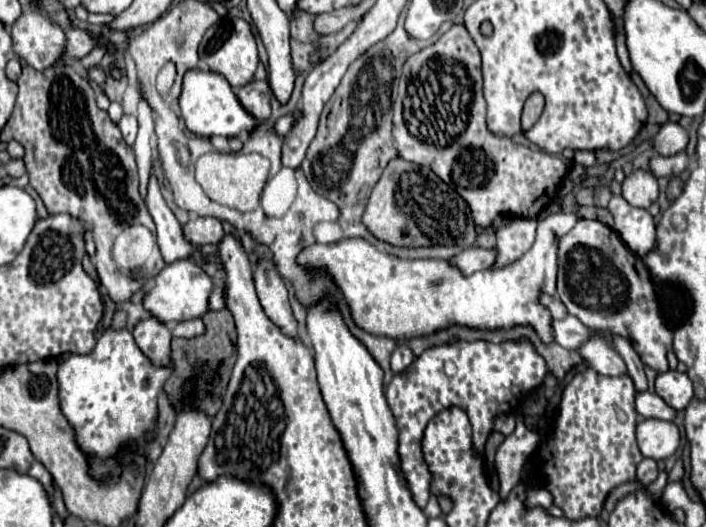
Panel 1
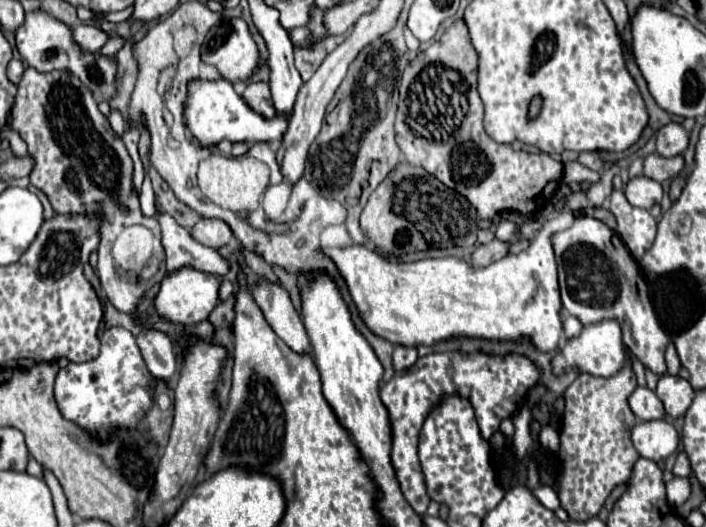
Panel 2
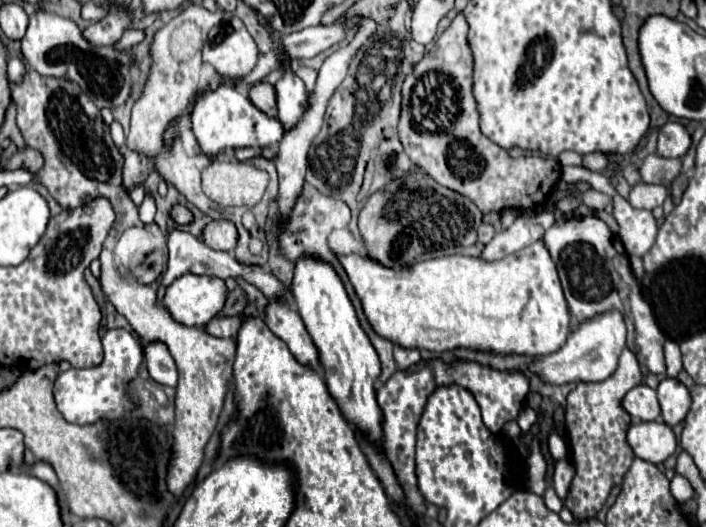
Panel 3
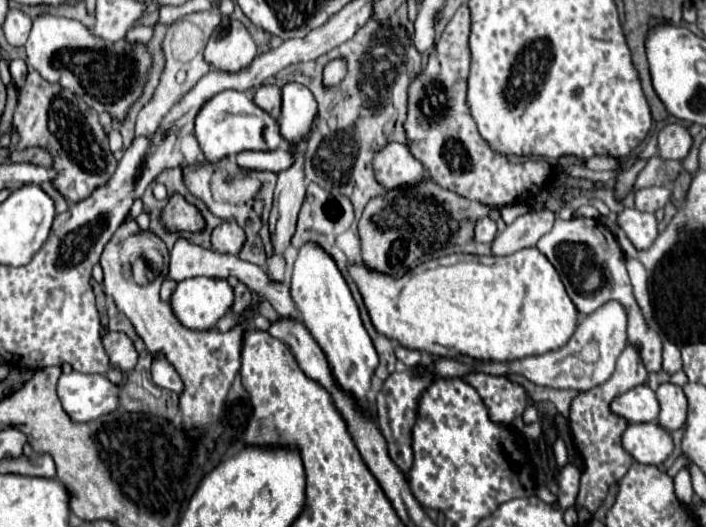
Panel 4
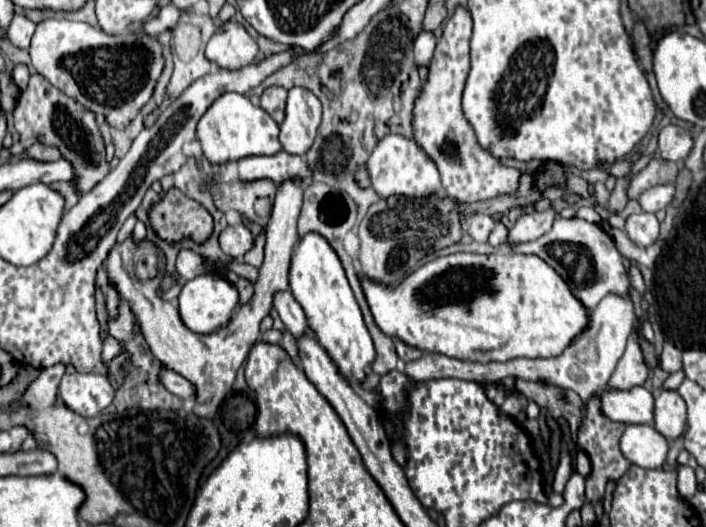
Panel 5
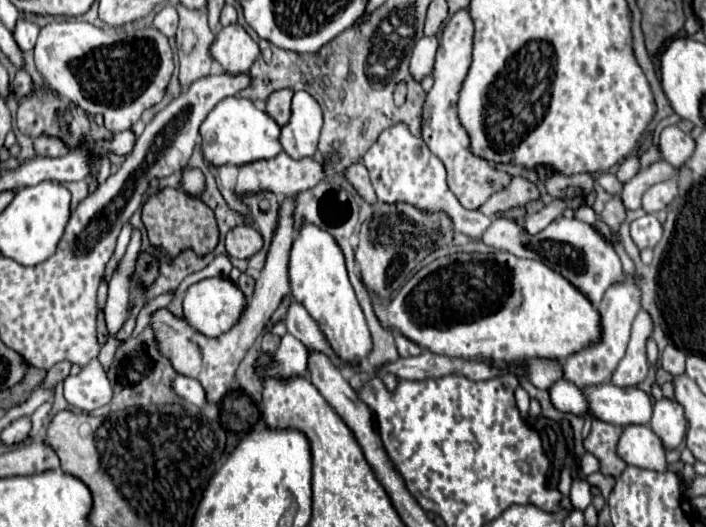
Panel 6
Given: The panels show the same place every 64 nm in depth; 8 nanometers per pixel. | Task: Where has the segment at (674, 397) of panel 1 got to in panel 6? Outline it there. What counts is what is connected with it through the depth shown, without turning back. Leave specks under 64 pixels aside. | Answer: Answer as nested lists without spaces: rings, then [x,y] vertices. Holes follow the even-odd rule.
[[[670,398],[656,400],[650,428],[662,438],[668,450],[676,448],[684,440],[684,434],[686,434],[684,408],[676,400],[670,400]]]

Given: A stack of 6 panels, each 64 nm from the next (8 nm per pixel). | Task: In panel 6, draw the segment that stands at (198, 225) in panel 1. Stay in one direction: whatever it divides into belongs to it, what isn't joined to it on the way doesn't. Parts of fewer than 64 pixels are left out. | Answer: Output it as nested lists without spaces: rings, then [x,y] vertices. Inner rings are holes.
[[[254,221],[254,225],[242,224],[232,228],[226,238],[224,238],[224,246],[228,256],[232,258],[250,258],[252,254],[256,254],[262,248],[262,238],[258,234],[258,225]]]

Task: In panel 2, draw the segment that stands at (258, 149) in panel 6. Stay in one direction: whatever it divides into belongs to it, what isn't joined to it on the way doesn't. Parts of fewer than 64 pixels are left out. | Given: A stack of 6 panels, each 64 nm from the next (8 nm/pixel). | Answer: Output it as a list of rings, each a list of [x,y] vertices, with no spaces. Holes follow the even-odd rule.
[[[224,78],[220,80],[192,80],[188,82],[188,96],[184,104],[184,118],[188,130],[202,146],[214,146],[220,140],[230,142],[280,142],[286,128],[288,118],[276,116],[272,120],[256,114],[242,96],[238,96],[232,84]]]

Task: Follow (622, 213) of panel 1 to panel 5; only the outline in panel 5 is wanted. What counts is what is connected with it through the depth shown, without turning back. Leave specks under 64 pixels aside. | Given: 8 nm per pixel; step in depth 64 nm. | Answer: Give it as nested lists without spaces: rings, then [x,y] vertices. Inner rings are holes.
[[[630,214],[626,218],[626,232],[636,246],[650,246],[658,240],[660,224],[654,214]]]

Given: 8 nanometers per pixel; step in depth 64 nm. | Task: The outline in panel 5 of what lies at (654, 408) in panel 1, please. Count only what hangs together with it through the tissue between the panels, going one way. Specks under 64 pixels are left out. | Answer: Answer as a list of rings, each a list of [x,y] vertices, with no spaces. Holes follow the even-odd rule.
[[[644,386],[632,390],[604,390],[602,412],[616,422],[624,424],[652,424],[654,420],[654,396]]]

